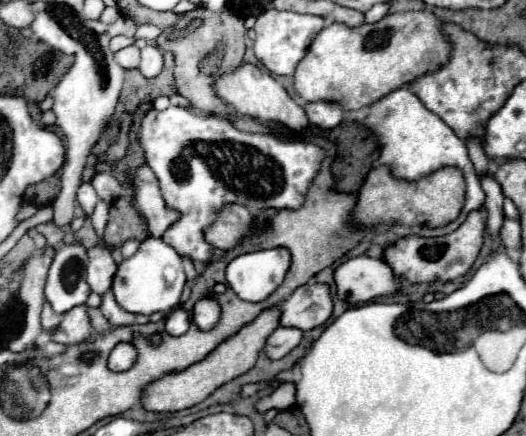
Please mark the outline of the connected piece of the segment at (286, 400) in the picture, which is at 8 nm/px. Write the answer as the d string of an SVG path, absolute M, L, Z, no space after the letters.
M277 386L271 396L259 400L257 410L259 410L259 412L267 412L267 410L271 410L271 408L287 410L287 408L291 408L291 406L295 406L295 394L293 394L293 392L281 392L281 386Z

